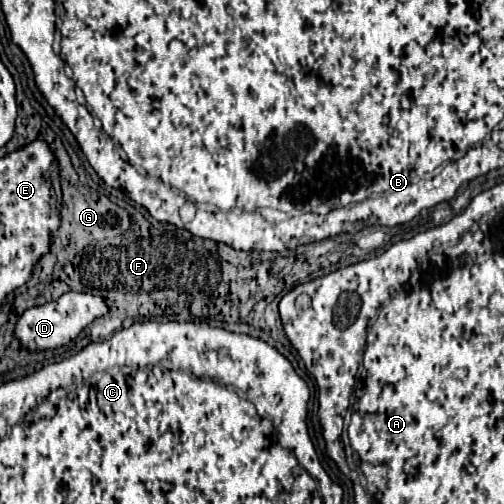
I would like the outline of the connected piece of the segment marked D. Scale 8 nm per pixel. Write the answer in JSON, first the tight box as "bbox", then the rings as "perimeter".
{"bbox":[16,291,108,349],"perimeter":[[[68,291],[58,301],[50,301],[46,305],[24,311],[16,325],[16,337],[28,349],[56,349],[72,341],[88,323],[92,323],[96,317],[104,315],[106,311],[108,311],[108,305],[104,303],[104,299],[96,295]]]}

